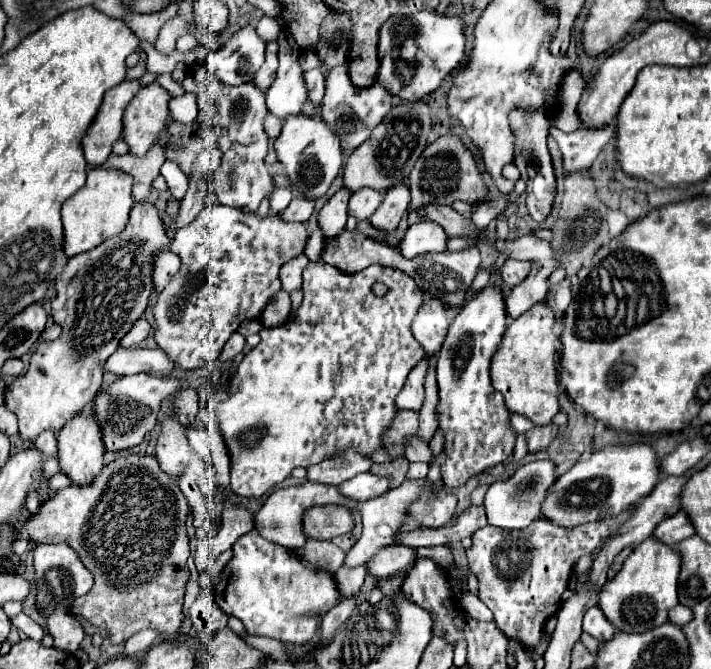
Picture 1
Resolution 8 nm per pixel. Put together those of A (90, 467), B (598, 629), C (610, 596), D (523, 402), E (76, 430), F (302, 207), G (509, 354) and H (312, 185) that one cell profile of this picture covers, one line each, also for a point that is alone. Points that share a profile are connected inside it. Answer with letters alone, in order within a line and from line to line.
A E
B
C
D G
F
H

